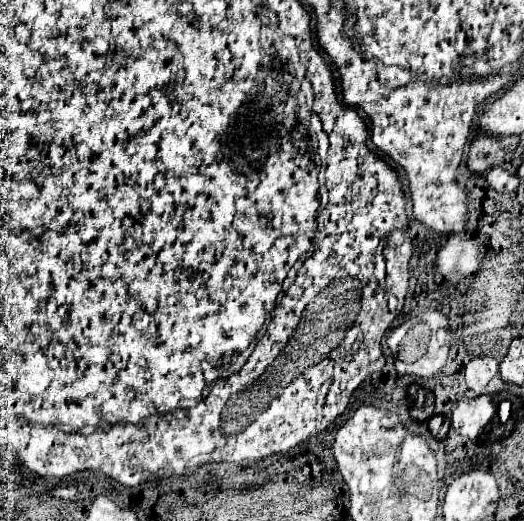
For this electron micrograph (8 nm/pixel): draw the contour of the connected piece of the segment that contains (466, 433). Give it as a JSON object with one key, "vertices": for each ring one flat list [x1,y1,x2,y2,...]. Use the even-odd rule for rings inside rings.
{"vertices":[[481,395,477,399,457,403,457,407,451,413,451,427,465,439,477,437,477,415,485,419,491,419,495,415,495,405,491,403,489,395]]}

